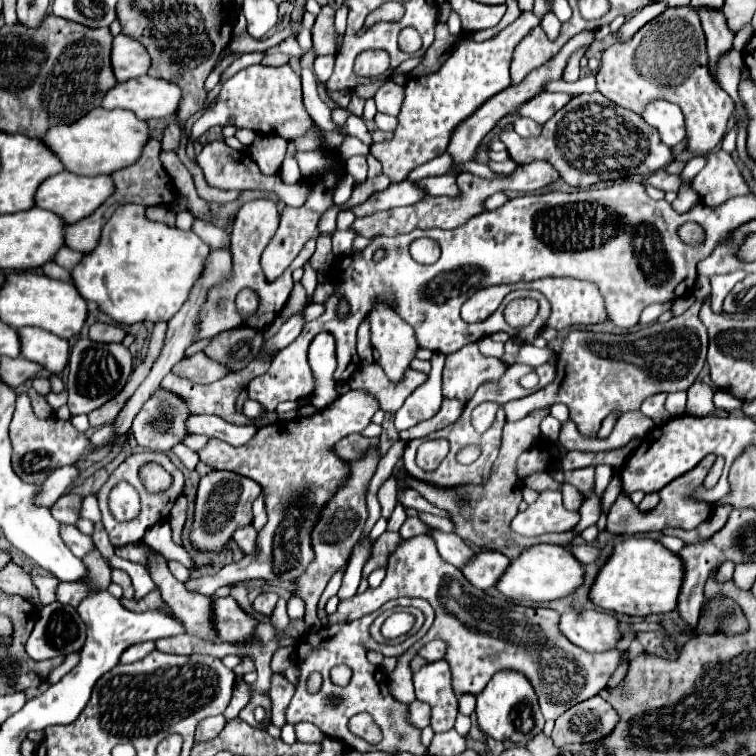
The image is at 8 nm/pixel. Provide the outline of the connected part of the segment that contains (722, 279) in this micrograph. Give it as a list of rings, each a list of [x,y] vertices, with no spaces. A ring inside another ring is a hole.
[[[738,271],[738,273],[728,273],[728,275],[718,275],[718,277],[710,277],[710,285],[712,285],[712,301],[710,307],[714,313],[722,313],[722,301],[724,297],[730,293],[730,289],[744,279],[746,273]]]

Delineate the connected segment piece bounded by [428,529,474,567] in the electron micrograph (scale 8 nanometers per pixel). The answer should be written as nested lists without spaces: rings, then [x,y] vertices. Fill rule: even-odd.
[[[430,529],[428,531],[430,539],[434,539],[436,543],[436,549],[440,553],[440,557],[456,567],[462,567],[472,555],[474,555],[474,549],[470,545],[466,545],[458,535],[454,533],[444,533],[440,529]]]

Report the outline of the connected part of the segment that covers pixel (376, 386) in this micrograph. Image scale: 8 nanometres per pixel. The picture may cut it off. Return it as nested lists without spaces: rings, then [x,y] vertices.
[[[372,363],[372,365],[360,367],[358,373],[354,373],[354,377],[350,377],[348,385],[350,385],[350,389],[360,389],[360,391],[372,395],[374,399],[378,399],[378,407],[384,413],[396,413],[402,407],[402,403],[406,401],[406,397],[418,385],[422,385],[422,381],[426,381],[426,375],[422,371],[408,369],[404,381],[392,383],[382,373],[380,365]]]

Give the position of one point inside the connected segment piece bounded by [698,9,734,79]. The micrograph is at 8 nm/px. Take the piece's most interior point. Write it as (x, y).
(719, 38)

